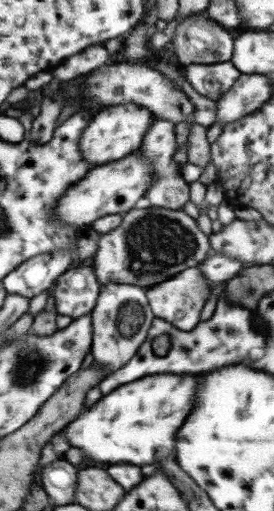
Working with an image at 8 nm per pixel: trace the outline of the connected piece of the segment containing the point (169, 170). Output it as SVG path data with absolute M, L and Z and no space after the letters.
M152 113L152 116L154 116L154 123L152 123L148 135L144 137L143 146L139 150L140 154L146 156L146 160L150 160L154 164L154 171L156 172L148 193L144 195L144 203L154 207L182 209L190 203L190 184L182 179L182 175L180 175L181 166L179 161L175 159L177 148L175 124L164 119L163 116L158 117L156 113Z

